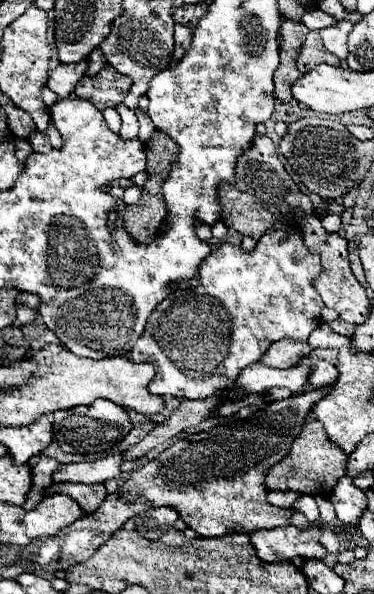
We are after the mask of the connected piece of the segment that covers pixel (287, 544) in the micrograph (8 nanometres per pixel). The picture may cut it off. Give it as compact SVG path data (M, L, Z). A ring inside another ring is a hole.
M294 526L272 528L272 530L256 530L250 534L252 546L256 554L264 562L282 562L282 560L304 560L314 558L322 560L326 550L320 546L320 530L298 530Z

